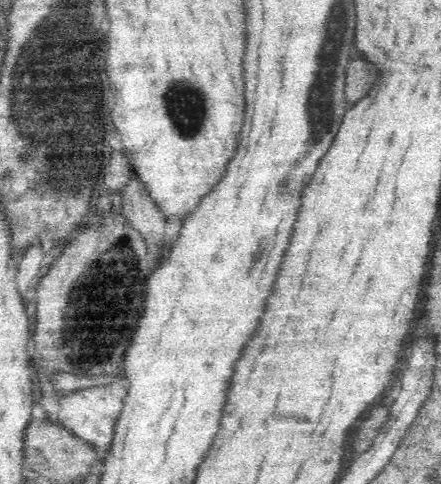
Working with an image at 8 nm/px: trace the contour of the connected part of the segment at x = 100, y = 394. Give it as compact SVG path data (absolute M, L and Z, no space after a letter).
M123 378L117 379L115 382L75 389L60 398L57 420L75 436L91 444L94 450L99 450L101 454L98 455L98 458L103 458L103 454L107 452L109 442L113 438L113 422L117 420L117 414L121 412L125 393L126 385Z

